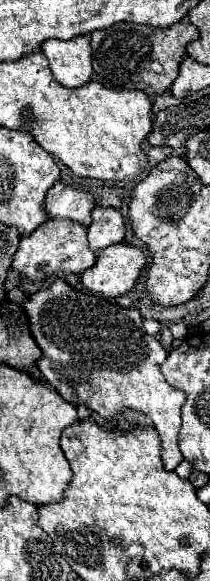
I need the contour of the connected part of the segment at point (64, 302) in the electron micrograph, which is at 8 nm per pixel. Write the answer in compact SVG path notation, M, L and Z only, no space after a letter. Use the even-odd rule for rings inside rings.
M62 278L54 280L50 288L28 296L28 300L24 302L24 310L28 314L30 332L38 348L42 350L42 356L38 358L36 364L44 380L58 394L62 394L62 398L68 400L72 406L86 406L92 412L98 412L102 418L112 418L114 414L120 414L126 408L144 412L154 422L154 428L160 434L164 470L174 470L182 462L182 454L178 450L178 432L180 432L180 408L184 404L184 394L164 380L160 364L162 360L166 360L166 350L154 336L148 336L144 332L140 312L136 308L122 308L90 292L74 290Z

